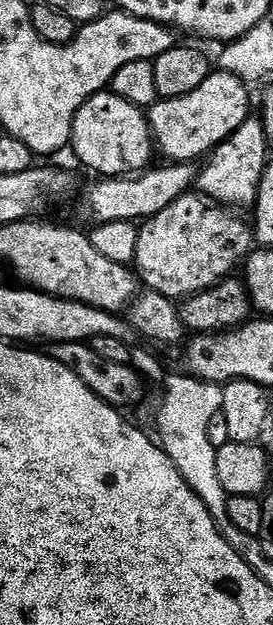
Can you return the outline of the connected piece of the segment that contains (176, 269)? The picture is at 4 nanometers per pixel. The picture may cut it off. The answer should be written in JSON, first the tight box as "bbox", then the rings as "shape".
{"bbox":[132,195,255,299],"shape":[[[187,195],[176,199],[172,207],[164,207],[160,215],[147,217],[141,222],[136,239],[136,255],[132,262],[136,270],[136,276],[146,289],[156,291],[160,295],[171,299],[185,299],[193,293],[199,293],[205,289],[227,280],[234,268],[241,266],[245,258],[249,257],[255,248],[254,230],[249,224],[241,221],[237,212],[223,207],[217,203],[207,204],[201,196]]]}

